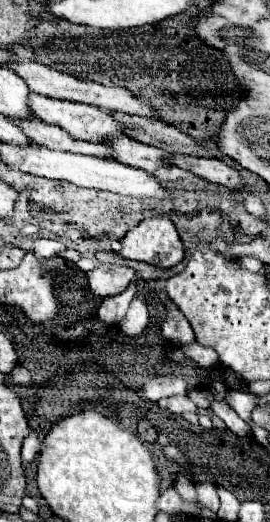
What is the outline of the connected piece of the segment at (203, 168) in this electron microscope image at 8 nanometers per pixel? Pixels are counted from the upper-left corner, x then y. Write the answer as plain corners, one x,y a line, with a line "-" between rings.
170,155
168,161
180,169
188,169
196,173
198,177
224,185
228,189
242,187
242,177
238,169
226,165
220,159
208,159
208,157
192,157
192,155

